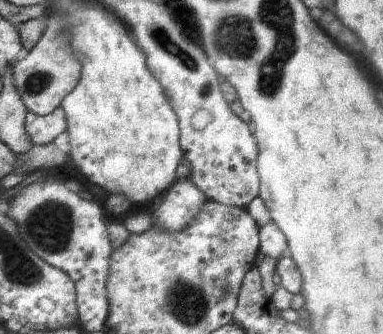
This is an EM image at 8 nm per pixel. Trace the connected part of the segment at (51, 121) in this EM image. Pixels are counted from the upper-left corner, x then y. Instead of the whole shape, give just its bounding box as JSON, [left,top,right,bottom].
[25,106,67,144]

